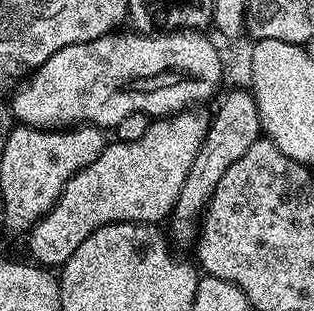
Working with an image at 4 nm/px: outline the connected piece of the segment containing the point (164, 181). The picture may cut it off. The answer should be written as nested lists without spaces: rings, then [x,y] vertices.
[[[203,109],[179,111],[170,117],[156,118],[141,141],[106,144],[97,161],[81,169],[65,185],[54,207],[26,232],[27,251],[36,264],[59,269],[97,229],[110,223],[149,223],[159,225],[170,216],[181,185],[193,165],[193,157],[205,141],[208,112]]]

